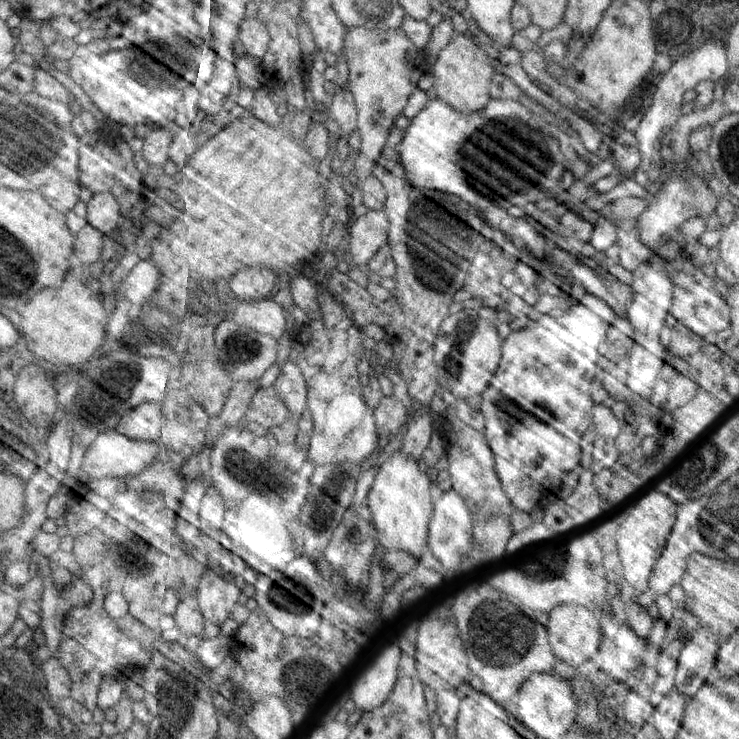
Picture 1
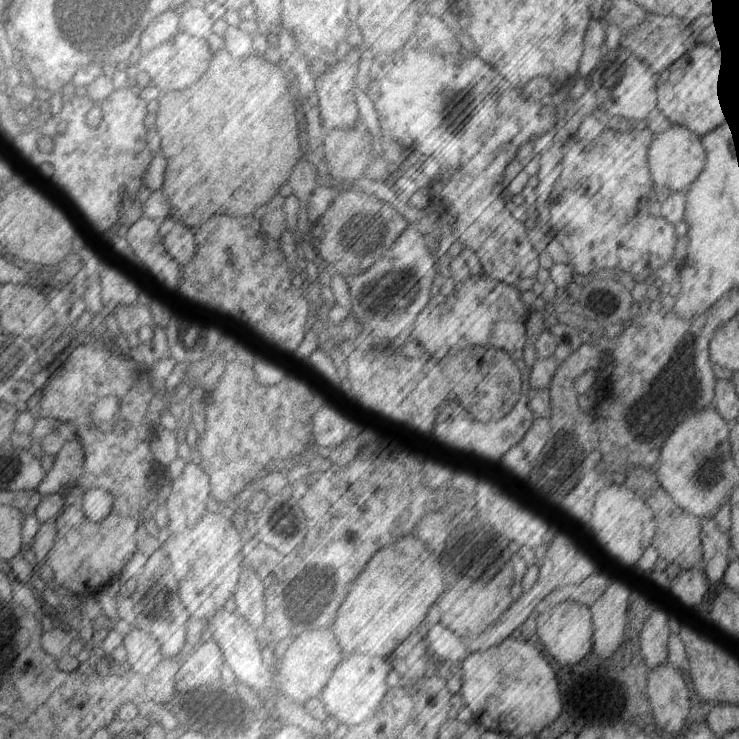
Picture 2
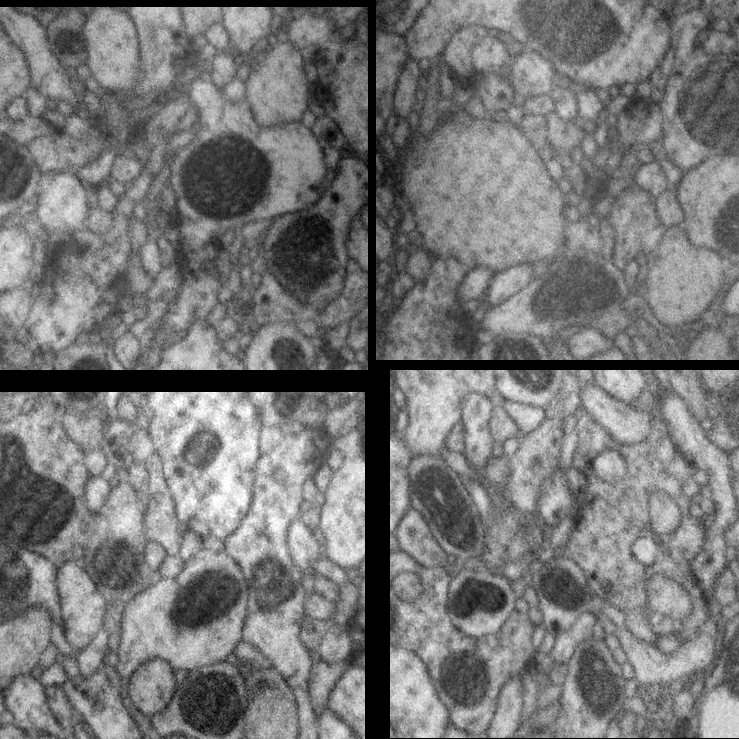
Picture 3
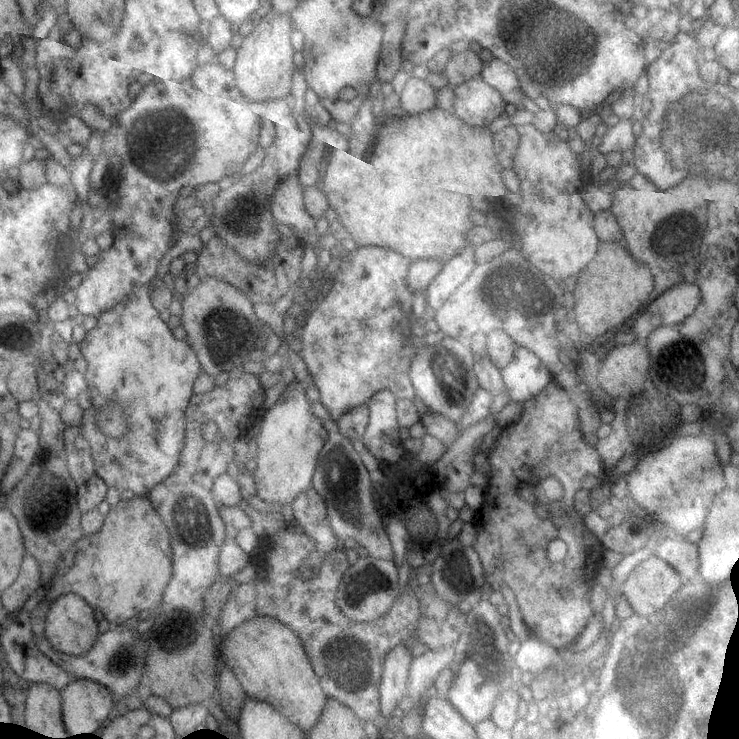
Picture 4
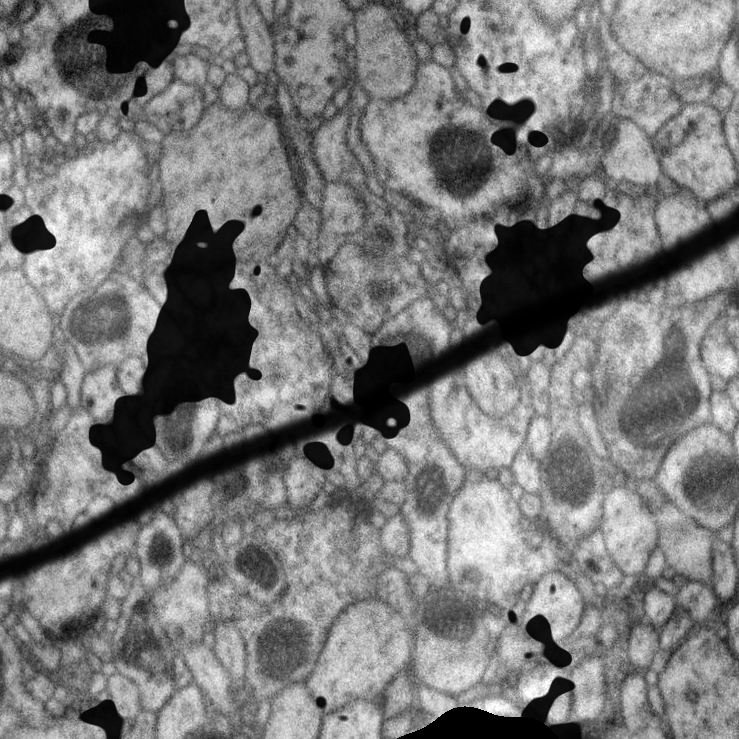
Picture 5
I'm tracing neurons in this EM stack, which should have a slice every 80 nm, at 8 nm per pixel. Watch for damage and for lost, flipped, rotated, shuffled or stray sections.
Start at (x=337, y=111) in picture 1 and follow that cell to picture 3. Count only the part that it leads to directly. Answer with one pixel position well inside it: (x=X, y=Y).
(x=406, y=94)

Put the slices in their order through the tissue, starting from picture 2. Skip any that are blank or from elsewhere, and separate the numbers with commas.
2, 5, 4, 3, 1

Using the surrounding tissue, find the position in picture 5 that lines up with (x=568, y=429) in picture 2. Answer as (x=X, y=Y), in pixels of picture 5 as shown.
(x=570, y=429)

